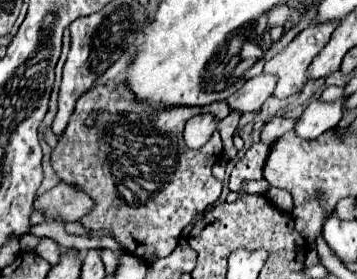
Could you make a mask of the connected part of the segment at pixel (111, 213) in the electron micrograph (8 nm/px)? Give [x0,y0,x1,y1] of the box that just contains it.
[51,80,229,258]

